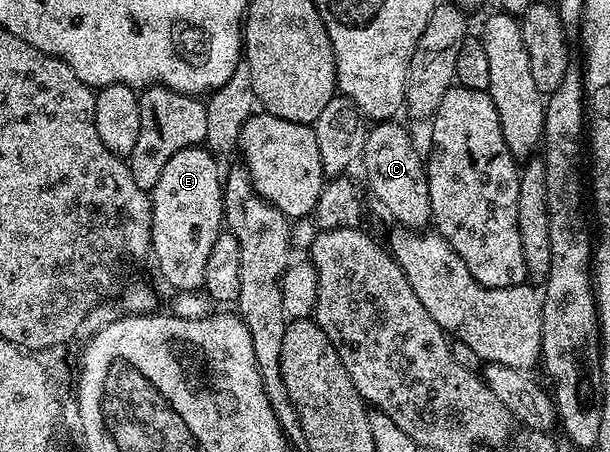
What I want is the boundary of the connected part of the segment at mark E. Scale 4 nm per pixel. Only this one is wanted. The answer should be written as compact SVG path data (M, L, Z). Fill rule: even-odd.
M198 146L179 150L179 154L174 154L167 161L167 166L163 166L163 174L159 174L159 182L155 182L151 193L151 256L152 259L157 259L157 268L161 271L162 278L170 284L170 289L178 292L195 292L204 285L207 257L211 255L211 246L215 246L215 238L219 238L223 231L223 172L222 169L217 169L217 160L207 149L208 147Z

